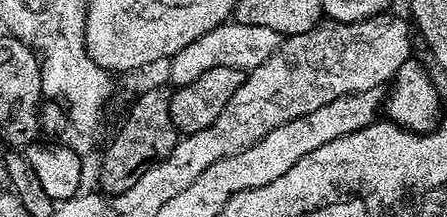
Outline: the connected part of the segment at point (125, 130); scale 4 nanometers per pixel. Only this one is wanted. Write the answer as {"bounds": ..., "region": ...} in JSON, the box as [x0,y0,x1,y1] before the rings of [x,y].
{"bounds":[99,89,178,193],"region":[[[148,89],[128,109],[116,138],[104,149],[101,159],[101,181],[99,188],[105,193],[121,193],[130,191],[150,167],[162,163],[174,151],[178,134],[174,127],[174,119],[170,119],[170,99],[172,89]]]}

